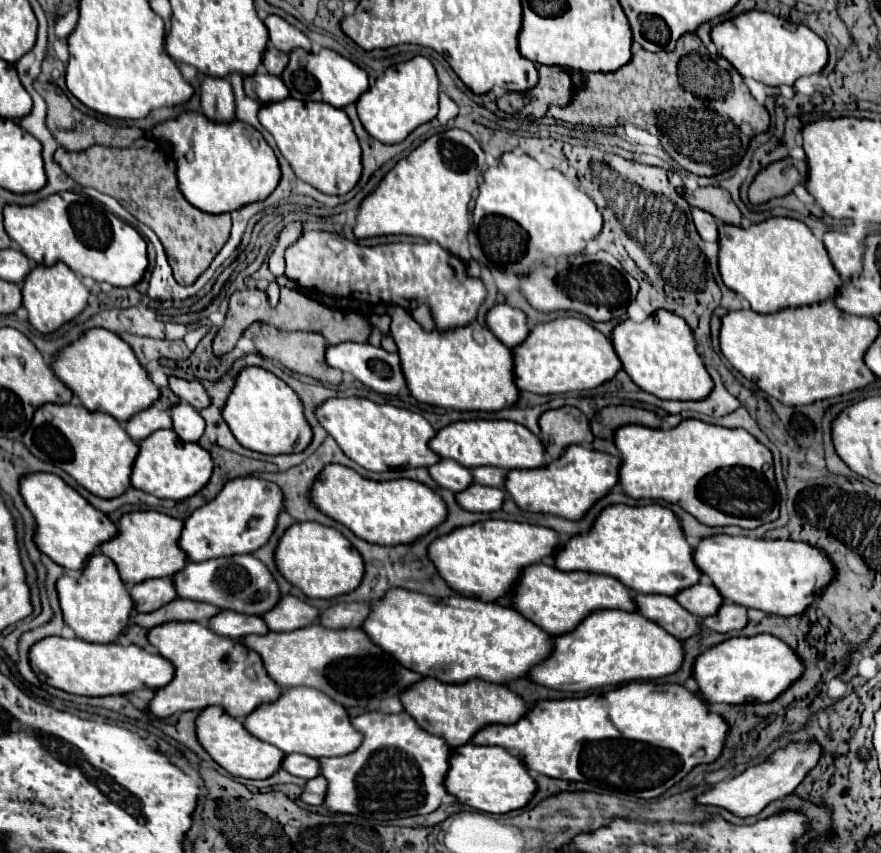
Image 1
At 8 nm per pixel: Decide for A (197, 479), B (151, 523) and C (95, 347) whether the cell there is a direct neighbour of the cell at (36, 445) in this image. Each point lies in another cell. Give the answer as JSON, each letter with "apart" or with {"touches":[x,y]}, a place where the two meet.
{"A":{"touches":[133,464]},"B":"apart","C":{"touches":[105,413]}}

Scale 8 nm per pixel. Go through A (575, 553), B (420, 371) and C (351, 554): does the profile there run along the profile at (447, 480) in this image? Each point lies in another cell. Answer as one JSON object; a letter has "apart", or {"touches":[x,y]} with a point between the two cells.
{"A":"apart","B":"apart","C":"apart"}

